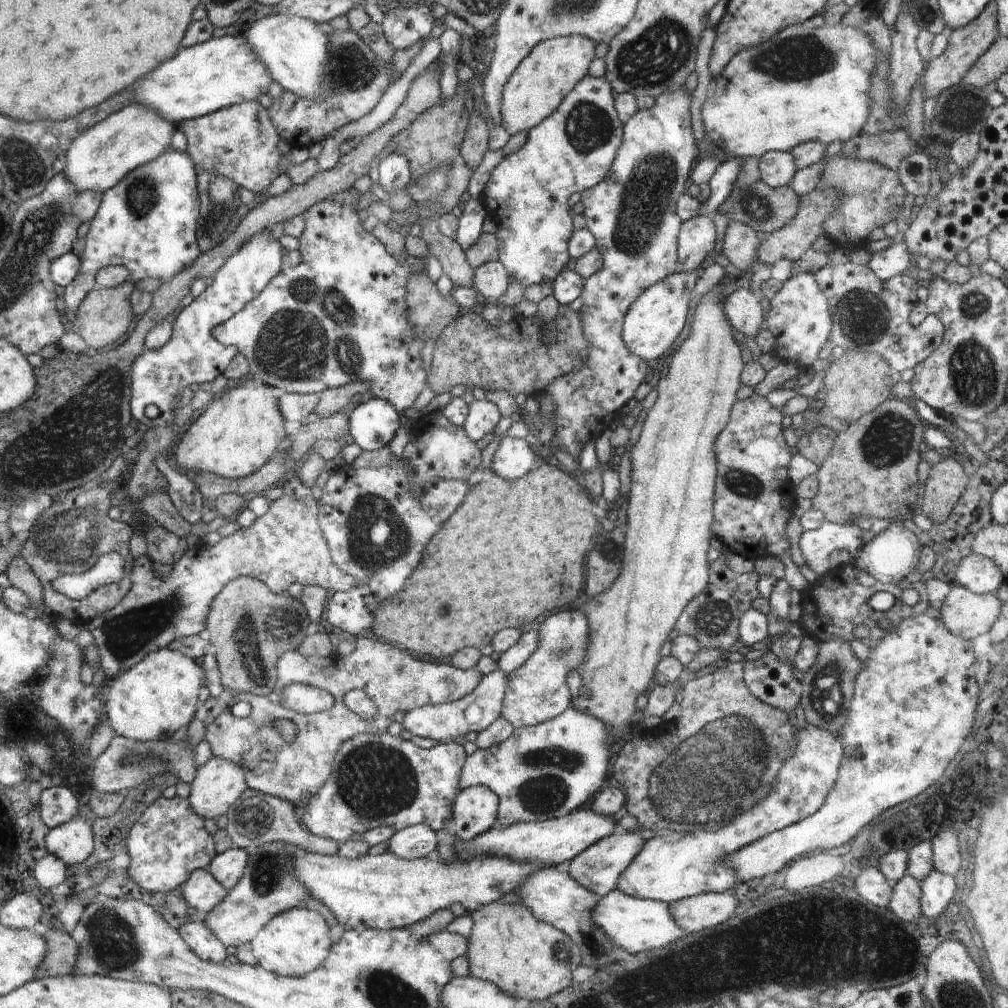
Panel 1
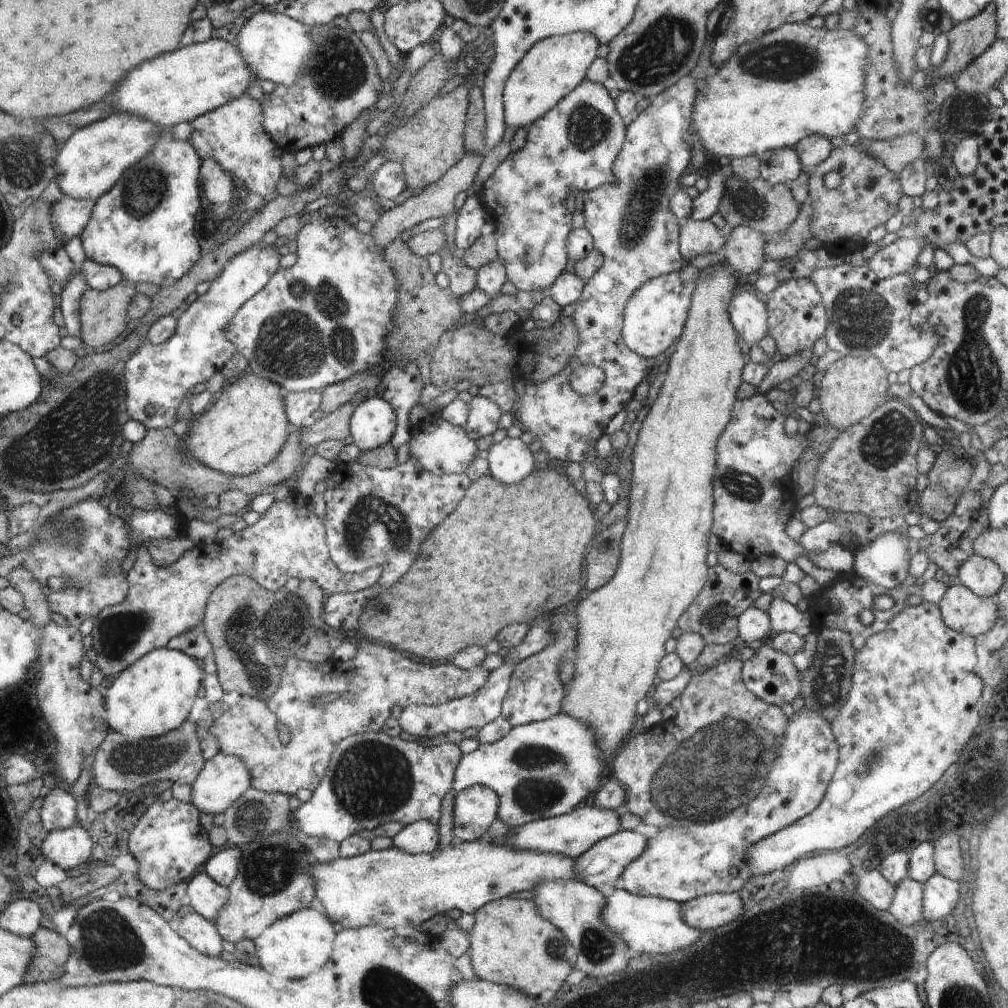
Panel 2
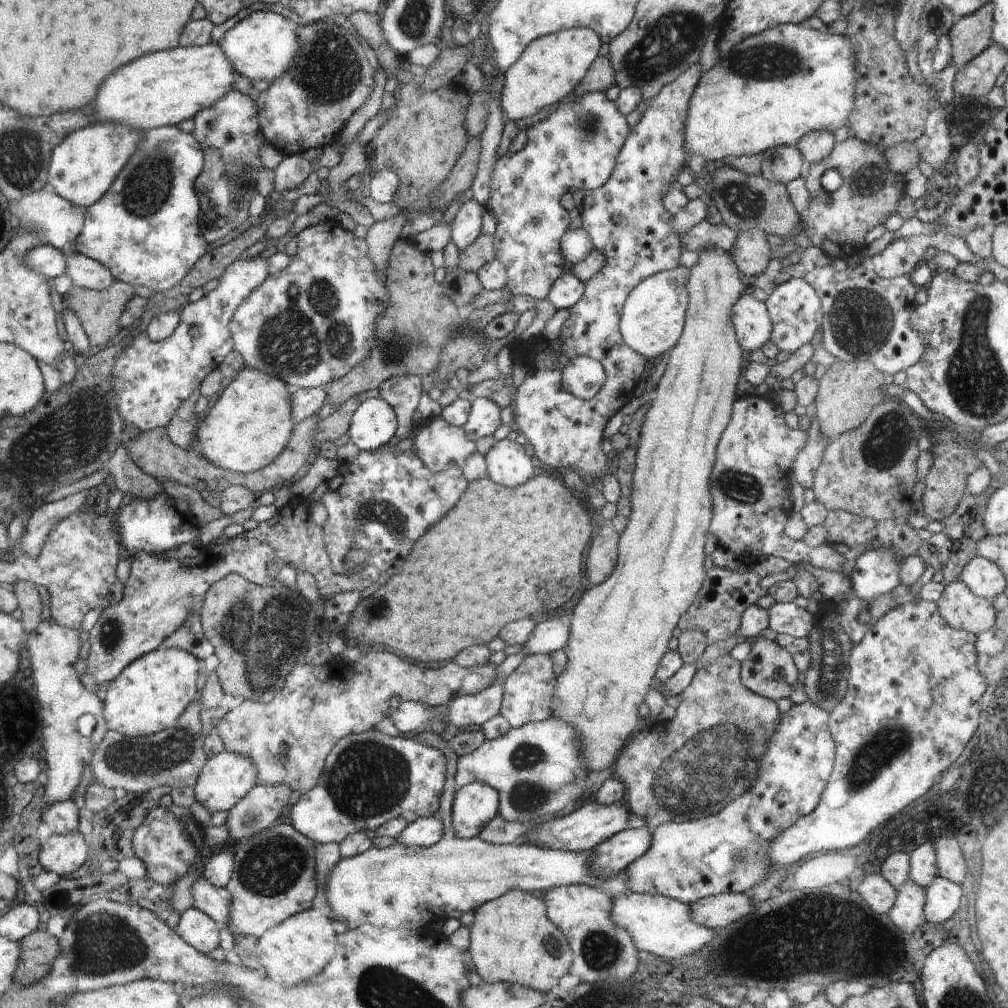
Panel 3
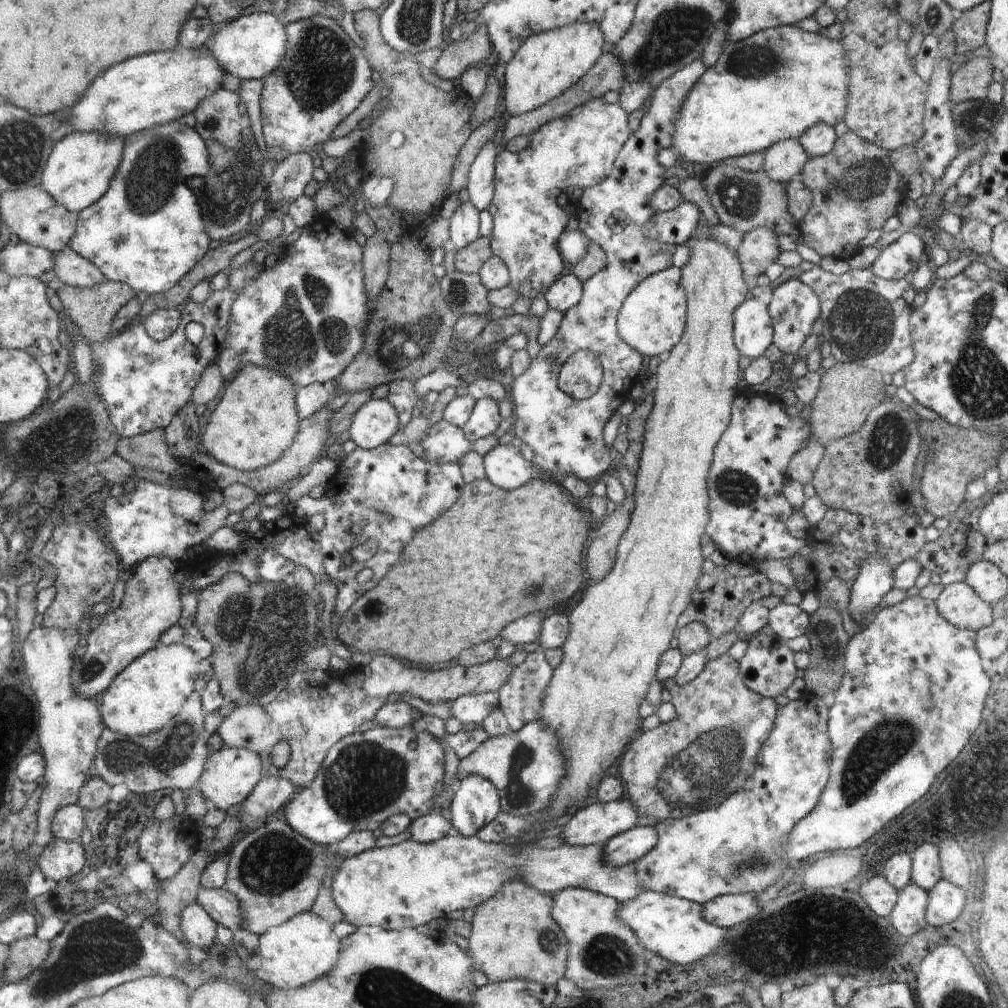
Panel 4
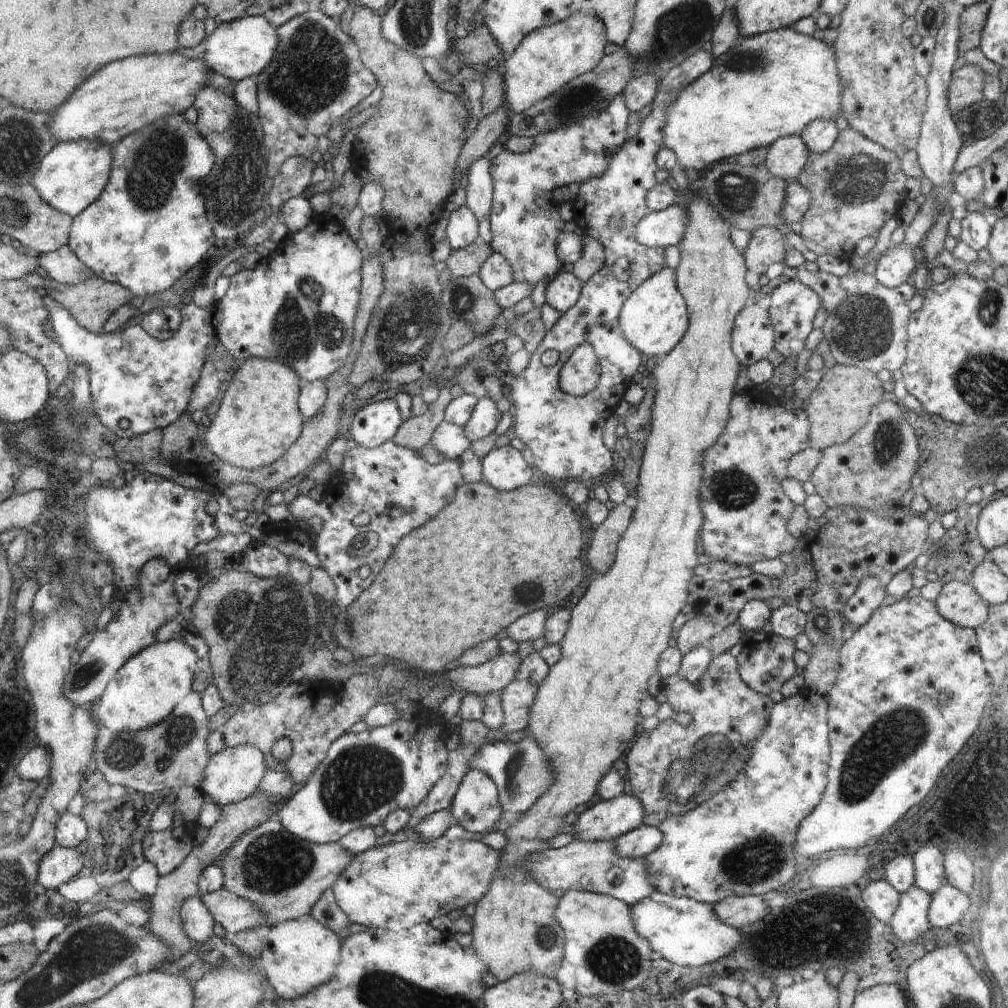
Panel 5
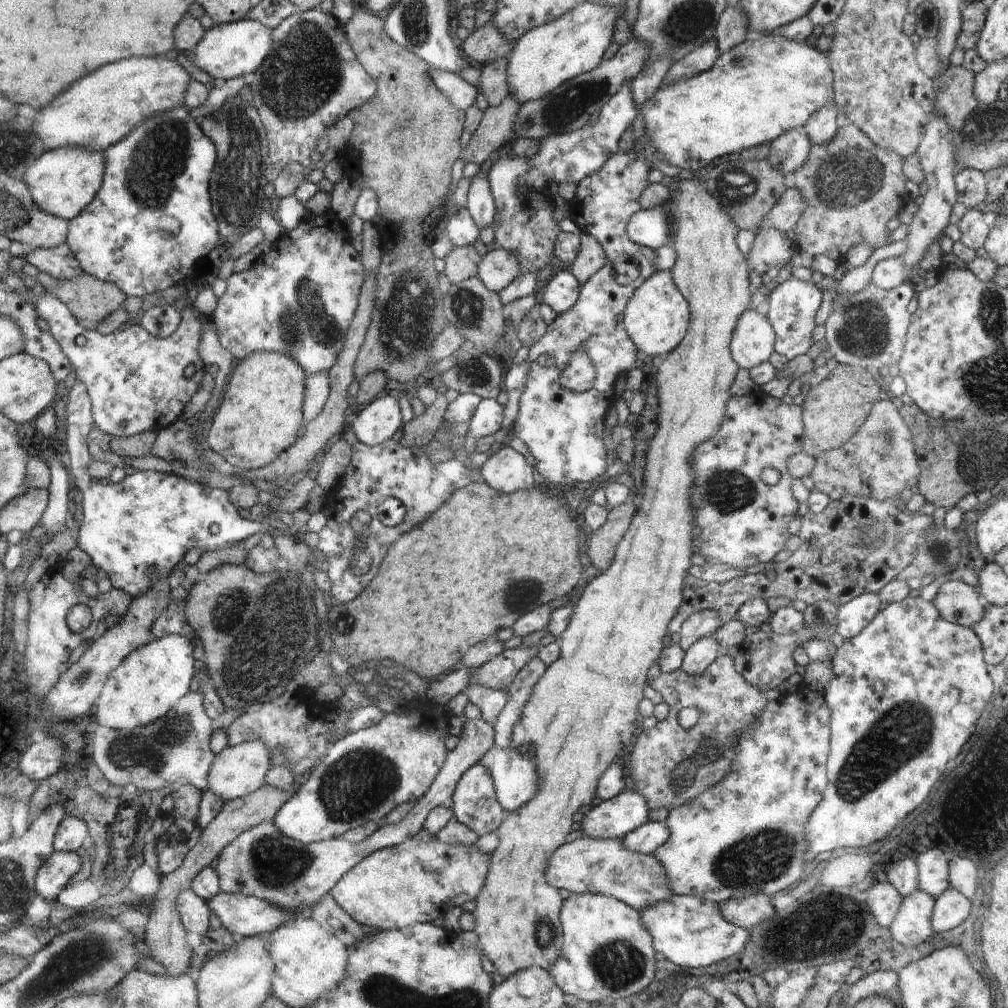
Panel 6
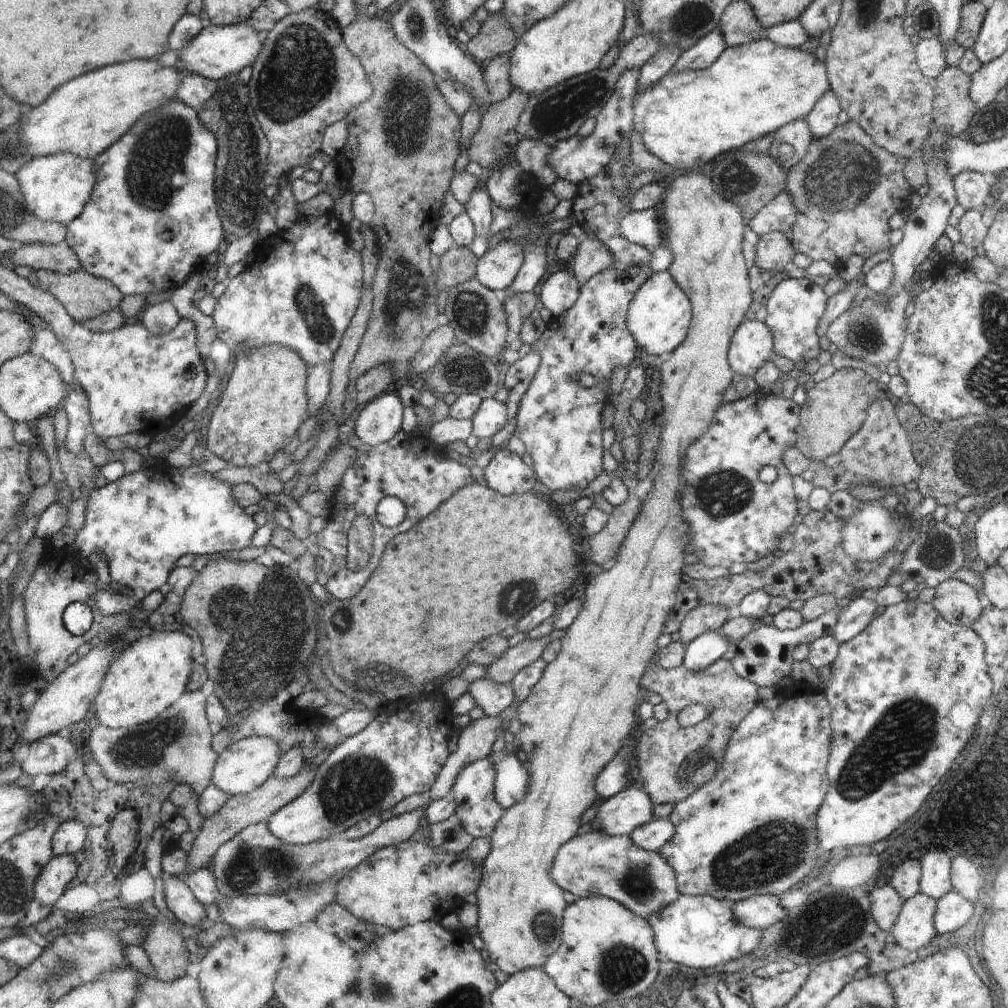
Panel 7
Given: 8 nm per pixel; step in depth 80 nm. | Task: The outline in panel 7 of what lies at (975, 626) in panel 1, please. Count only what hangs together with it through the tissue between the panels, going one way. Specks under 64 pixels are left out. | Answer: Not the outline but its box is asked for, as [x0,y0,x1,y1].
[931,578,982,627]

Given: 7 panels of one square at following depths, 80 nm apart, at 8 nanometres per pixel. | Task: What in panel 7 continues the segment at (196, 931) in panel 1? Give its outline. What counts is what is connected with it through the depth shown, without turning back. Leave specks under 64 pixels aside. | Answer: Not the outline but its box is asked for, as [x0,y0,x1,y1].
[164,875,207,926]

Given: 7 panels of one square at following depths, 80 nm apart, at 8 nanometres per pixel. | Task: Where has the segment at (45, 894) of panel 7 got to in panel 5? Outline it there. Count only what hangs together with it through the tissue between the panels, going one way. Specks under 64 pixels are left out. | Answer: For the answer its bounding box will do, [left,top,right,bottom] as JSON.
[38,844,84,893]

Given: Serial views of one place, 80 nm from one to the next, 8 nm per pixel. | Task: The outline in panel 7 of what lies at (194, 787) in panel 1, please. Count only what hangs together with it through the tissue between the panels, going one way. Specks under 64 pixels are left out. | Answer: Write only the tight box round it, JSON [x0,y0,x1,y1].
[211,736,279,796]

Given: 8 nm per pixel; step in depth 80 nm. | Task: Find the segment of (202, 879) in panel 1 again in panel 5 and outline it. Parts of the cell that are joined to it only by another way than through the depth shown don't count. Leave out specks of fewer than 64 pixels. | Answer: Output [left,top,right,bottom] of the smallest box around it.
[199,888,264,937]

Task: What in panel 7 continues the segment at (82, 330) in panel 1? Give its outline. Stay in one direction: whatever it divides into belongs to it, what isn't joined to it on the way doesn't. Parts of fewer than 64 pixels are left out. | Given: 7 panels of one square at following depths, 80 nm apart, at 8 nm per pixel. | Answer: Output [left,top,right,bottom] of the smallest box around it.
[37,269,123,323]

